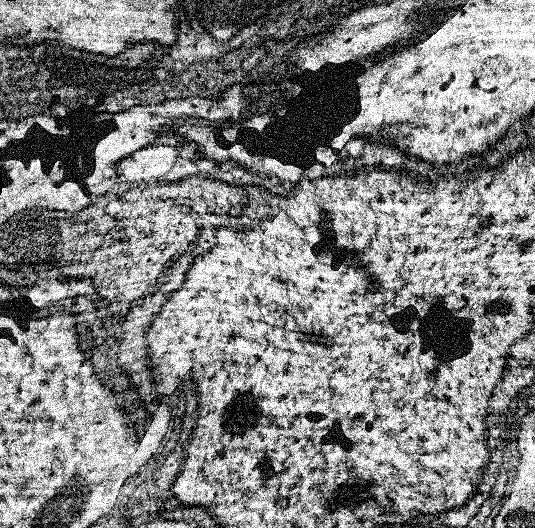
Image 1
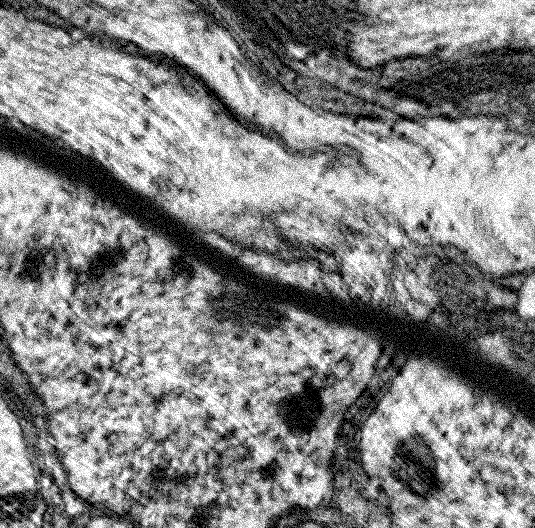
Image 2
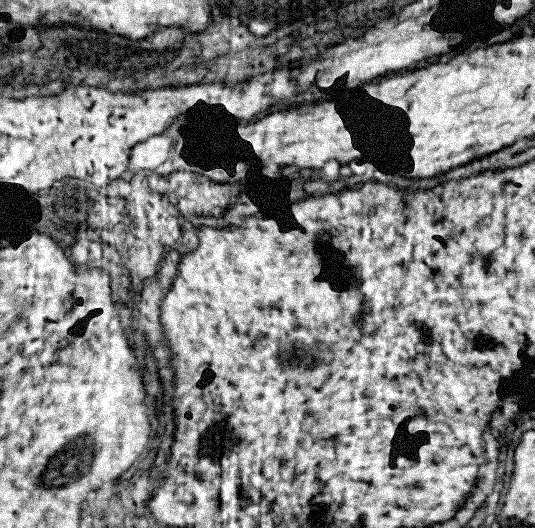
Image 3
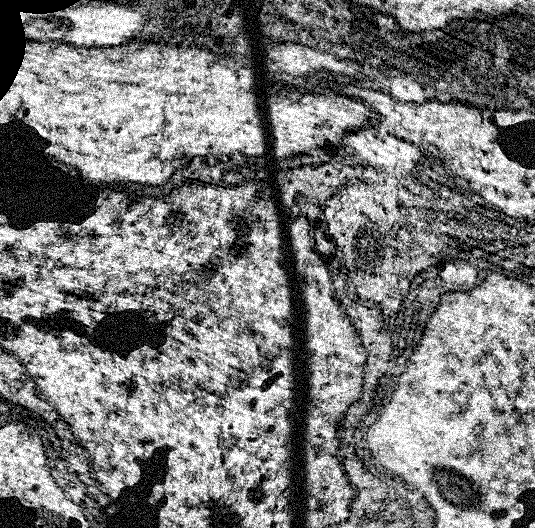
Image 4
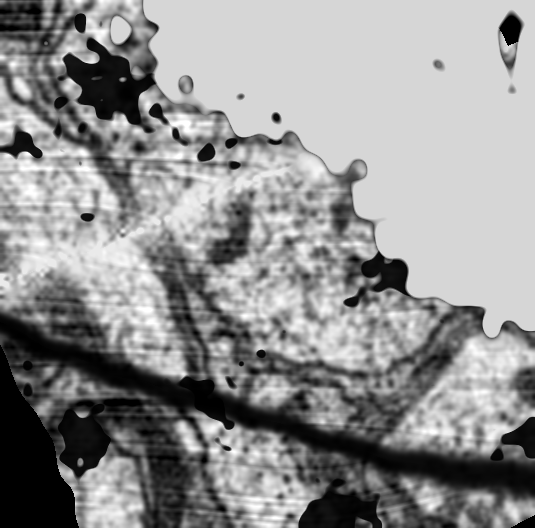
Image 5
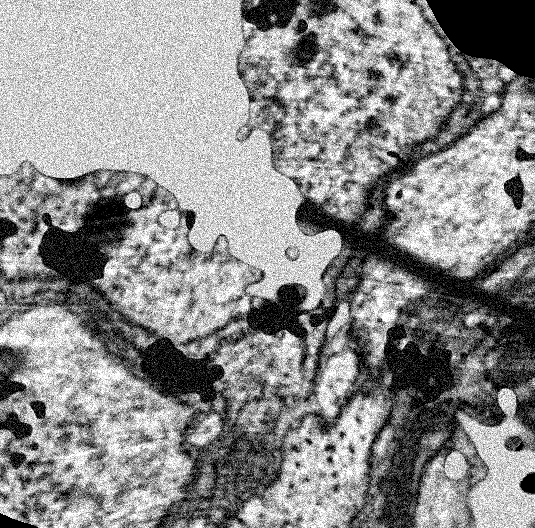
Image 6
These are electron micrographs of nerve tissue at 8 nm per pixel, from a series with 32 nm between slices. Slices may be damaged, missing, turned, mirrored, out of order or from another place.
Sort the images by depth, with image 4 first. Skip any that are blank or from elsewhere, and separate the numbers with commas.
4, 5, 6, 1, 3, 2

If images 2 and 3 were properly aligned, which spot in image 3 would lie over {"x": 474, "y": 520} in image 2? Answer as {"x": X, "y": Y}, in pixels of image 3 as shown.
{"x": 0, "y": 503}

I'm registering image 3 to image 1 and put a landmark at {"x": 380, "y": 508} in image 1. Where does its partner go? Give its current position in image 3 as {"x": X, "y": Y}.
{"x": 352, "y": 525}

